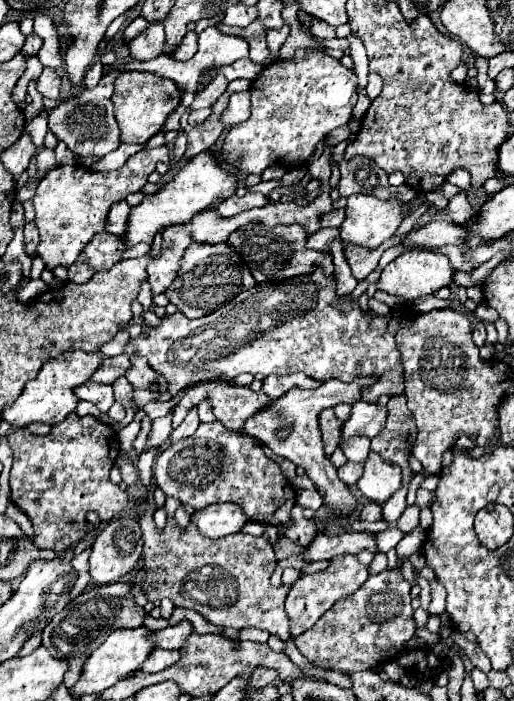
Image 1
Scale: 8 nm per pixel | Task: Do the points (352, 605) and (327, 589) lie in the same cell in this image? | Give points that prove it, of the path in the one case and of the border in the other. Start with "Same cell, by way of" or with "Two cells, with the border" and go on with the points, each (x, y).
Two cells, with the border (294, 638), (312, 628), (325, 615), (325, 612), (330, 610), (339, 600), (357, 592), (370, 575)

